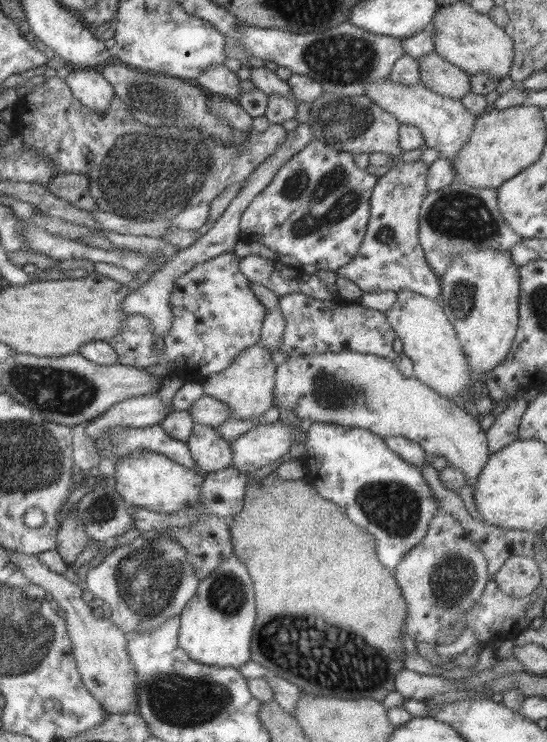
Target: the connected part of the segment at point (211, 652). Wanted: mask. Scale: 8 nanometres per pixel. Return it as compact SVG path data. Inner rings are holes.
M233 555L198 582L193 596L182 606L178 616L178 645L195 662L237 669L250 659L249 634L253 618L253 586L245 567Z

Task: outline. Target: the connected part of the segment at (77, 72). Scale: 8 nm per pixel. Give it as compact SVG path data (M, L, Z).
M68 66L64 80L73 97L98 114L108 109L109 102L115 97L113 87L100 75L97 68Z

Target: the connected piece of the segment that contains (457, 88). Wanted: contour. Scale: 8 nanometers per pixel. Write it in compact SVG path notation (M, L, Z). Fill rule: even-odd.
M435 51L415 59L418 62L419 83L433 93L457 100L471 93L468 74L441 58Z

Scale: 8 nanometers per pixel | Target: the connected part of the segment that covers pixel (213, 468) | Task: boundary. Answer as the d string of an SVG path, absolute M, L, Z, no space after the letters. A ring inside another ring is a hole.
M193 423L185 445L203 476L231 467L231 444L219 437L213 428Z

